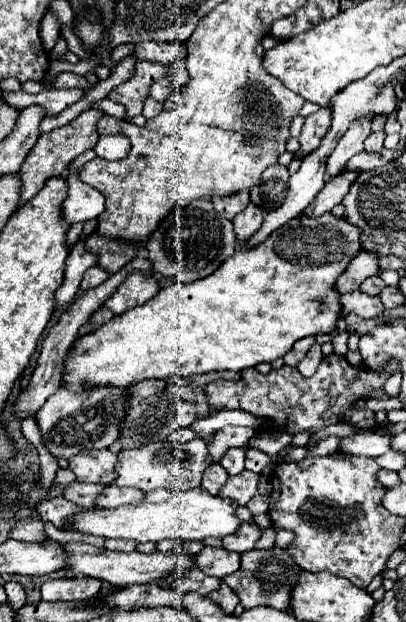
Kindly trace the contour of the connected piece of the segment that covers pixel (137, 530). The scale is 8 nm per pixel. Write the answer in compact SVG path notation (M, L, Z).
M157 489L147 493L145 503L137 507L119 507L119 509L89 509L73 517L71 527L77 527L83 533L93 533L101 537L121 537L133 539L137 543L161 541L161 539L179 539L179 541L197 541L207 537L225 537L235 533L241 527L237 517L239 505L233 499L211 495L205 489L189 491L167 491Z

